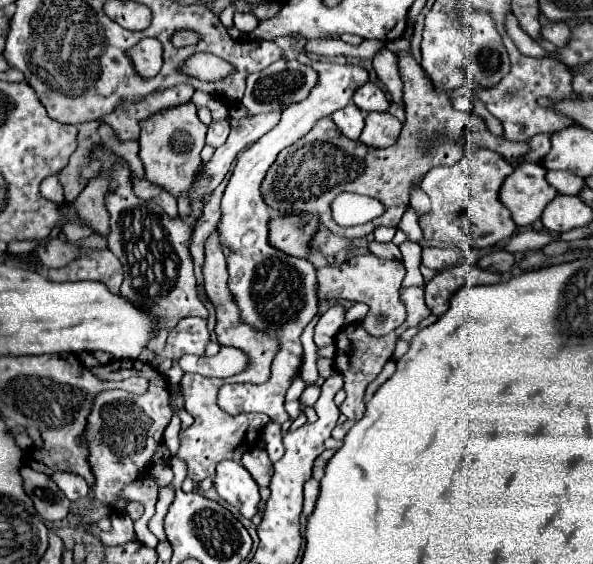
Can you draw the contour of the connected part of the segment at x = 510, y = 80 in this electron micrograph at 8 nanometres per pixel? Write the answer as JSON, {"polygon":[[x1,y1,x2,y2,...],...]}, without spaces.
{"polygon":[[503,30,503,44,507,46,507,52,511,52,511,72,499,82,497,88,477,90,477,94,487,104,489,112,503,122,505,138,511,142,529,142,537,134,553,134,557,130,571,126,573,124,571,118,537,104,537,98,541,96,553,100,575,96,575,92,571,90,571,74,567,66,555,62,553,58,529,58,521,54,517,46,511,42,511,38,505,34,505,30]]}

